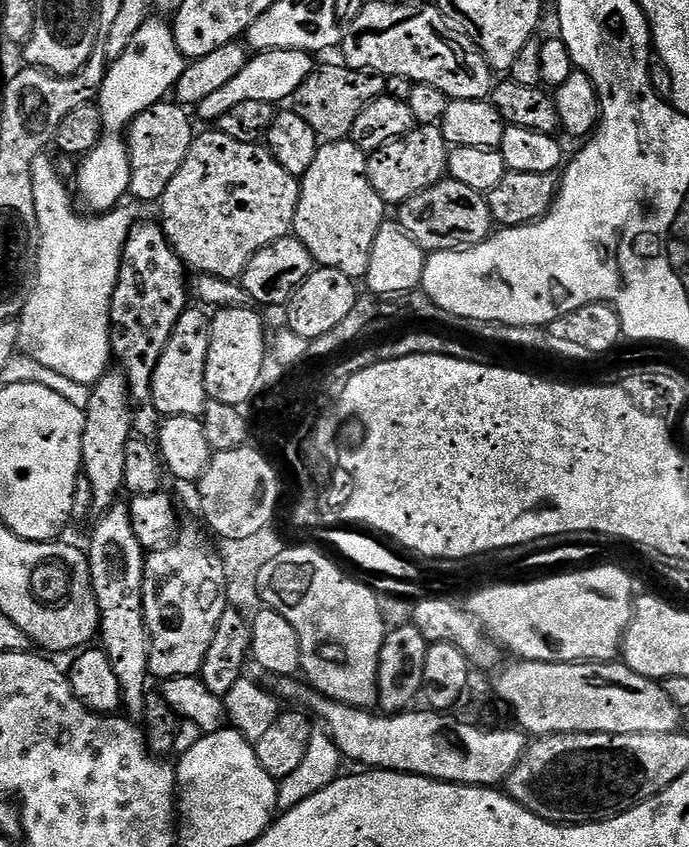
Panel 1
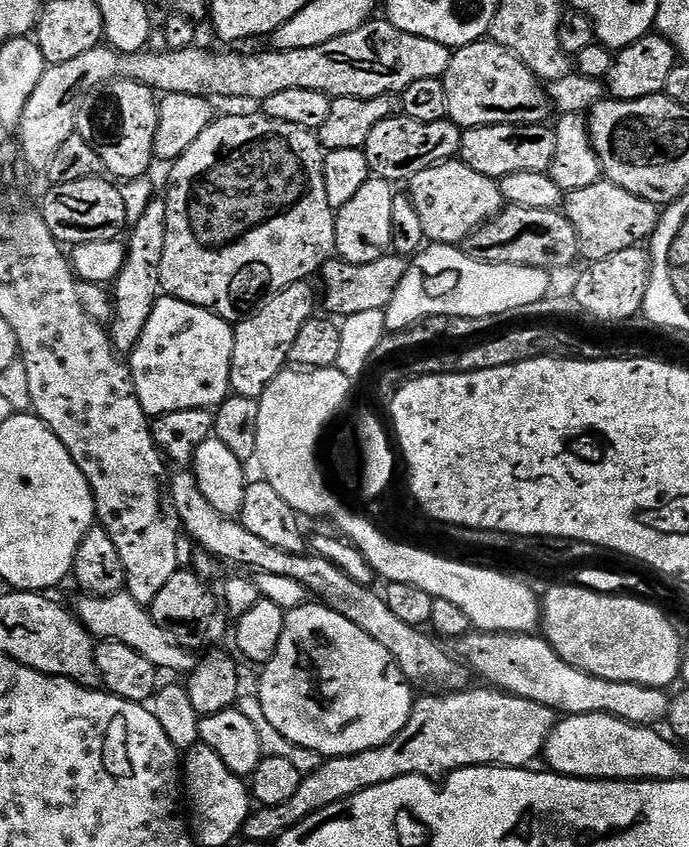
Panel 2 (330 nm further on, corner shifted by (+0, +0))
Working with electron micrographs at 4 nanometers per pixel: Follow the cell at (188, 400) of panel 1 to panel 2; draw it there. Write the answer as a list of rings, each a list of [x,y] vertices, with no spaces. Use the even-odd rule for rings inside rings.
[[[161,295],[150,318],[142,338],[138,338],[136,348],[130,354],[132,381],[136,387],[136,397],[149,417],[155,418],[167,412],[178,410],[215,410],[223,400],[228,399],[232,383],[230,382],[230,358],[234,358],[234,328],[231,323],[218,318],[210,310],[182,302],[173,296]]]

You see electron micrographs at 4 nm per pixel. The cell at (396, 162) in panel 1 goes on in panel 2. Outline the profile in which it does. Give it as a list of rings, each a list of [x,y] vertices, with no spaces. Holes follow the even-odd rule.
[[[448,160],[445,164],[435,164],[422,174],[414,174],[406,184],[406,195],[414,202],[414,210],[418,210],[418,218],[422,221],[425,241],[433,244],[451,244],[453,246],[463,245],[464,240],[479,226],[488,220],[494,219],[505,207],[506,201],[497,181],[491,180],[486,174],[478,174],[477,170],[470,170],[459,160]]]

